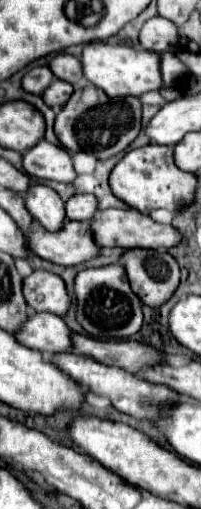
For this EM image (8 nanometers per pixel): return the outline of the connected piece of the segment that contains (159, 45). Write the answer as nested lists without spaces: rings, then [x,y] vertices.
[[[152,17],[148,19],[138,35],[140,47],[160,53],[160,51],[172,51],[176,45],[176,25],[164,17]]]

